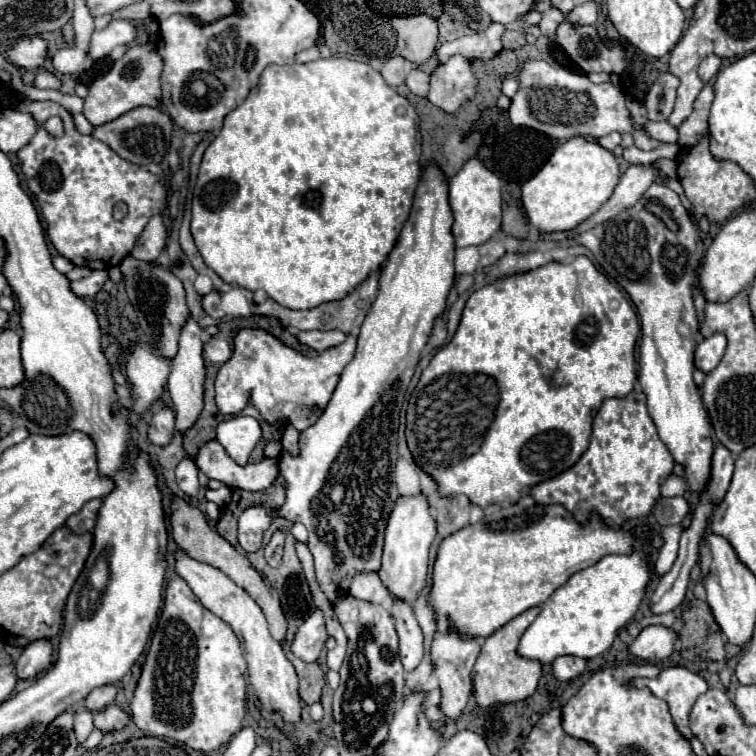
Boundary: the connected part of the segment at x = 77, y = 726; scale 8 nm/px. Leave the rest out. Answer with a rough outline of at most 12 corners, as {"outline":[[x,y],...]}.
{"outline":[[92,711],[76,713],[74,731],[80,743],[88,739],[94,729]]}

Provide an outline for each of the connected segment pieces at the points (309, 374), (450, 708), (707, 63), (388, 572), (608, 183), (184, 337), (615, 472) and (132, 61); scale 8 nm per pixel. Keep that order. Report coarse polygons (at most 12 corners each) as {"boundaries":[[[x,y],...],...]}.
{"boundaries":[[[240,329],[216,405],[252,401],[268,425],[306,431],[326,409],[356,337],[318,357]],[[438,631],[432,641],[440,709],[456,719],[472,693],[476,639]],[[708,55],[698,75],[708,83],[720,71],[720,57]],[[424,493],[398,497],[380,579],[412,601],[436,537]],[[572,137],[522,185],[538,231],[568,231],[610,199],[612,151]],[[182,329],[168,375],[176,431],[186,435],[204,409],[202,329]],[[646,395],[604,399],[582,457],[530,487],[578,523],[646,517],[674,459]],[[130,47],[90,85],[84,117],[96,127],[160,105],[162,57]]]}

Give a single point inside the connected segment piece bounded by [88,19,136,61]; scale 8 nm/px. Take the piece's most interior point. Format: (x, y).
(120, 32)

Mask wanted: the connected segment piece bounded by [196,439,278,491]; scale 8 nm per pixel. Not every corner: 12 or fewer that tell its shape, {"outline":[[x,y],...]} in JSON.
{"outline":[[216,439],[196,465],[208,479],[260,491],[278,473],[276,459],[238,465]]}

